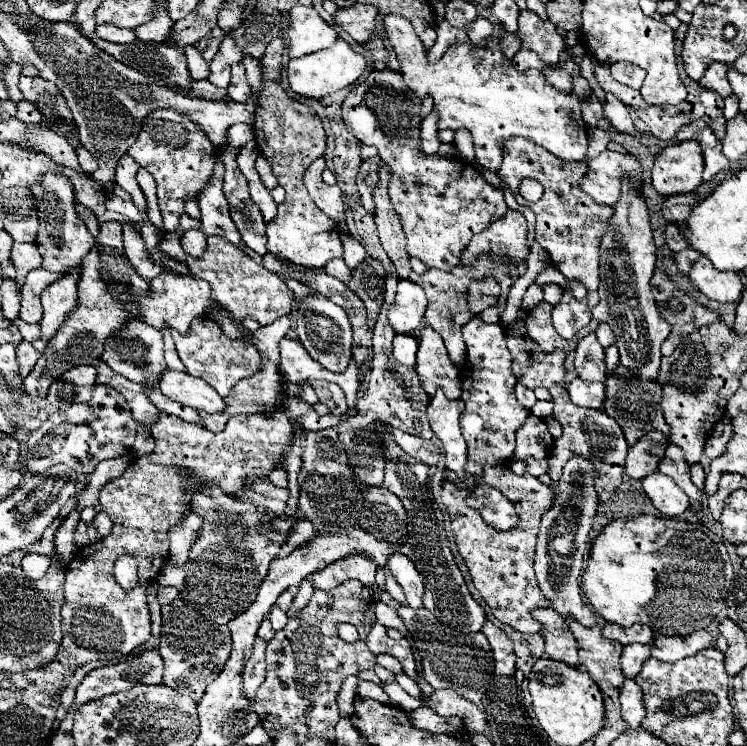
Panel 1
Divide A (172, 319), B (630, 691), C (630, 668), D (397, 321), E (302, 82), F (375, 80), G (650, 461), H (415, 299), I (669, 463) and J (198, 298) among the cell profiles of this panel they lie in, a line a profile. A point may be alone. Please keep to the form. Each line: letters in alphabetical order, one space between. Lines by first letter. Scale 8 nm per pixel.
A J
B
C
D H
E
F
G
I

